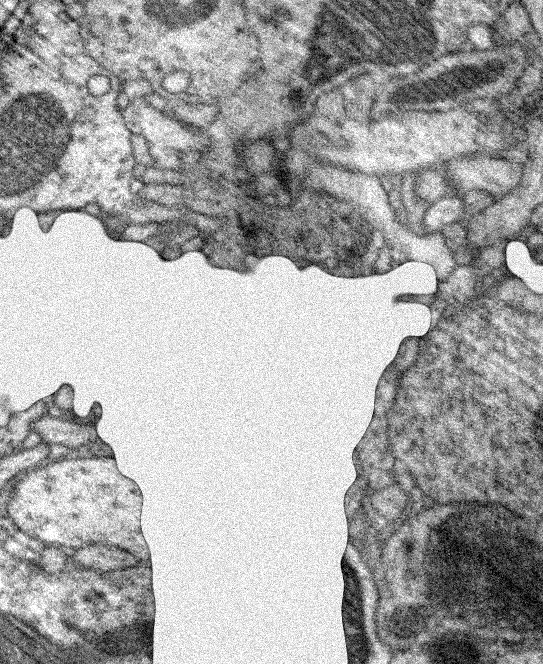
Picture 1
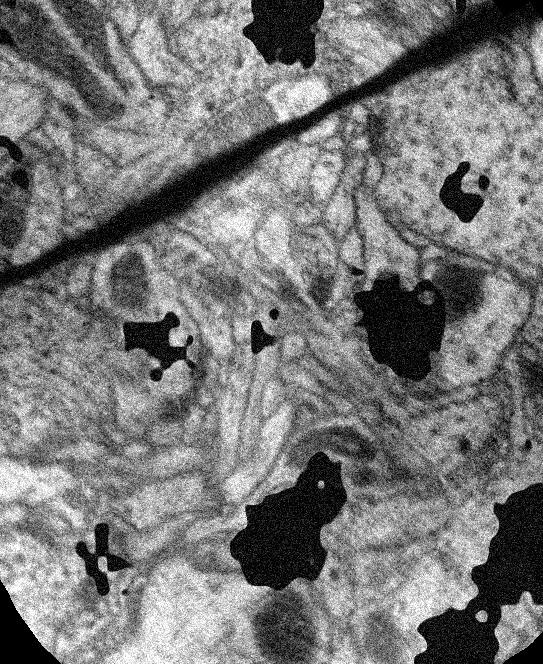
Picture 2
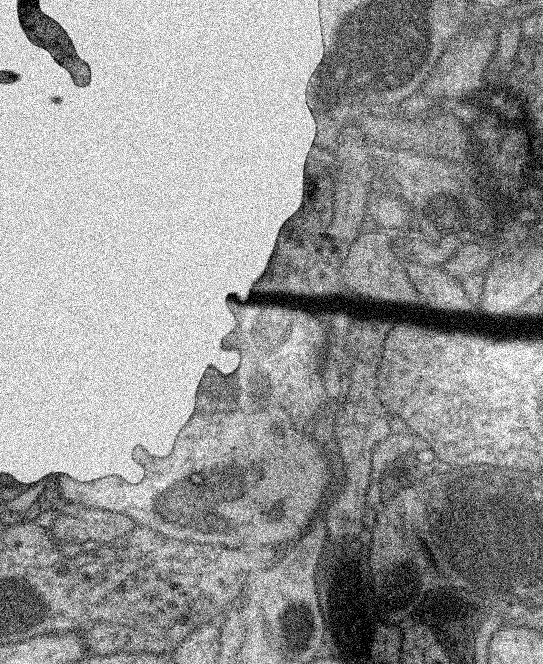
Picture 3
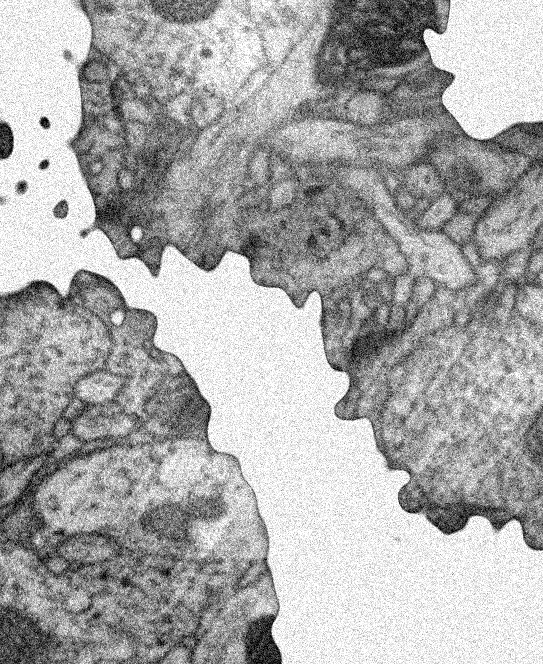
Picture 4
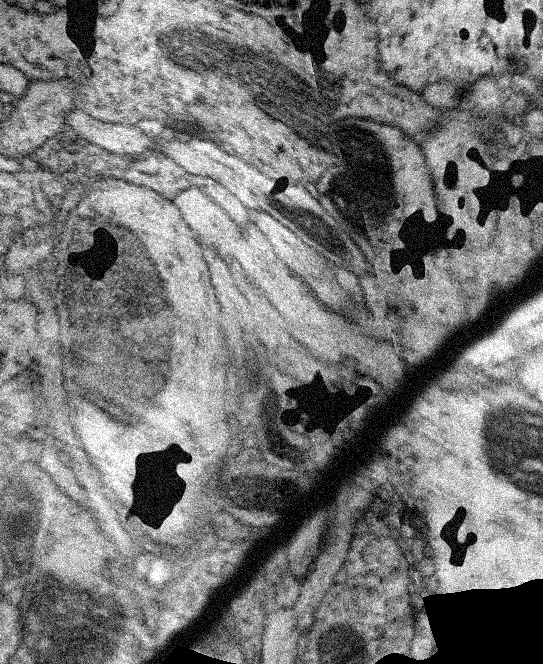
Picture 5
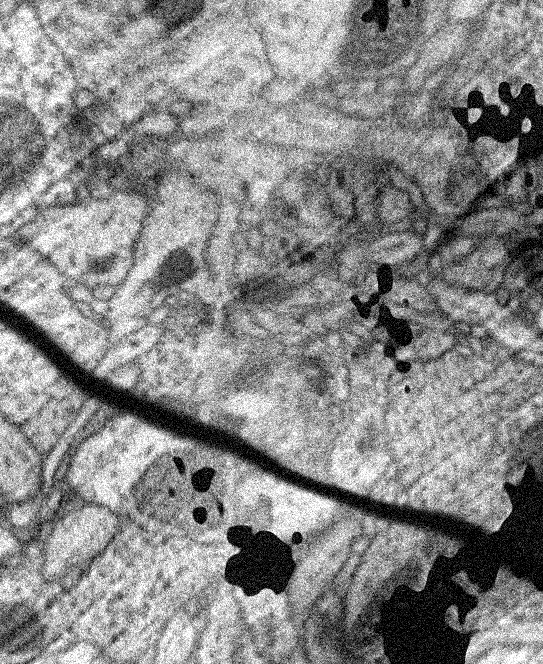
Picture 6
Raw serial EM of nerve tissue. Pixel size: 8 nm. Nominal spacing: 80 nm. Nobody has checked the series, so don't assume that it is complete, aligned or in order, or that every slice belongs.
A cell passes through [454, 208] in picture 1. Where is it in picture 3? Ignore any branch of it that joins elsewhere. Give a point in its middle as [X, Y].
[421, 252]

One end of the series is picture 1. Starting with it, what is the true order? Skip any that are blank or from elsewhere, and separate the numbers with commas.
1, 4, 3, 6, 2, 5

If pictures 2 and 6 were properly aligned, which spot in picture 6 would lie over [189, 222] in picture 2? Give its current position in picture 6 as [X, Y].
[287, 427]

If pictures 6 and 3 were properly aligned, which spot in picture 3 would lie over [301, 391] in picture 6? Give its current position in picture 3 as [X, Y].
[304, 352]

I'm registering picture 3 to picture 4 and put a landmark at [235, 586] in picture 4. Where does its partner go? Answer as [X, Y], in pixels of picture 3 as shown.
[260, 569]

